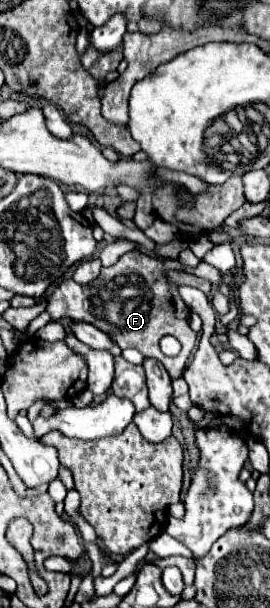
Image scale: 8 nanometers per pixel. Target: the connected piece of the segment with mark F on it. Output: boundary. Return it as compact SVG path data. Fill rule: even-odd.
M132 250L132 252L126 252L114 266L102 268L100 276L90 286L80 286L74 280L62 280L56 286L56 290L50 294L46 312L50 314L52 320L68 318L74 322L90 322L96 328L110 334L112 340L122 350L136 348L144 356L160 360L172 378L180 378L190 352L198 344L198 336L188 326L188 320L186 320L188 310L180 308L178 312L172 302L172 298L176 296L176 286L168 284L164 276L166 270L170 268L188 270L200 278L206 278L208 282L222 282L222 272L206 262L200 262L196 268L184 268L178 264L178 260L152 258L138 250ZM164 334L172 334L180 340L182 352L176 358L168 358L160 352L158 340Z

